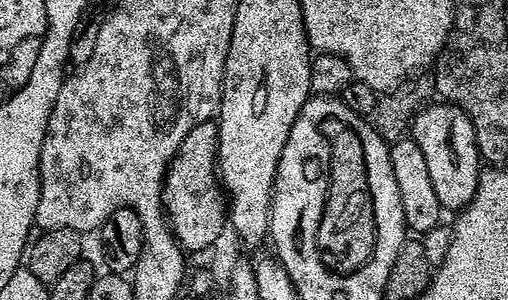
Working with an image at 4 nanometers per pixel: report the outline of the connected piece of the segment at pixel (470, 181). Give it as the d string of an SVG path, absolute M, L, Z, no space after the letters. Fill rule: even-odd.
M429 102L427 107L412 119L410 138L422 149L426 165L430 168L430 181L434 181L434 194L445 212L459 213L470 205L478 189L482 174L480 150L474 137L474 125L470 117L453 103Z

